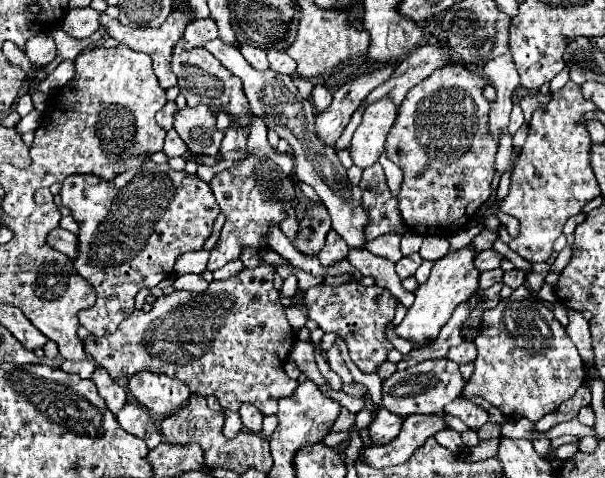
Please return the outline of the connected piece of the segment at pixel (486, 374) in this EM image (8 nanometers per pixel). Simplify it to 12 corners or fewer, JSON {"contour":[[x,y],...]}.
{"contour":[[525,284],[483,312],[463,398],[541,420],[586,376]]}

